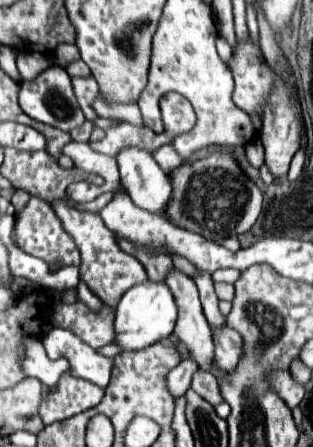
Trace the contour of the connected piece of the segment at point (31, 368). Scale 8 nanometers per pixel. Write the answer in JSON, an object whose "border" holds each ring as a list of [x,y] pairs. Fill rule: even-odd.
{"border":[[[32,339],[30,343],[26,343],[28,347],[22,349],[22,369],[26,371],[26,375],[38,377],[42,379],[44,385],[54,385],[58,383],[60,375],[66,371],[68,363],[66,359],[56,359],[52,361],[46,355],[46,349],[42,345],[42,339]]]}

